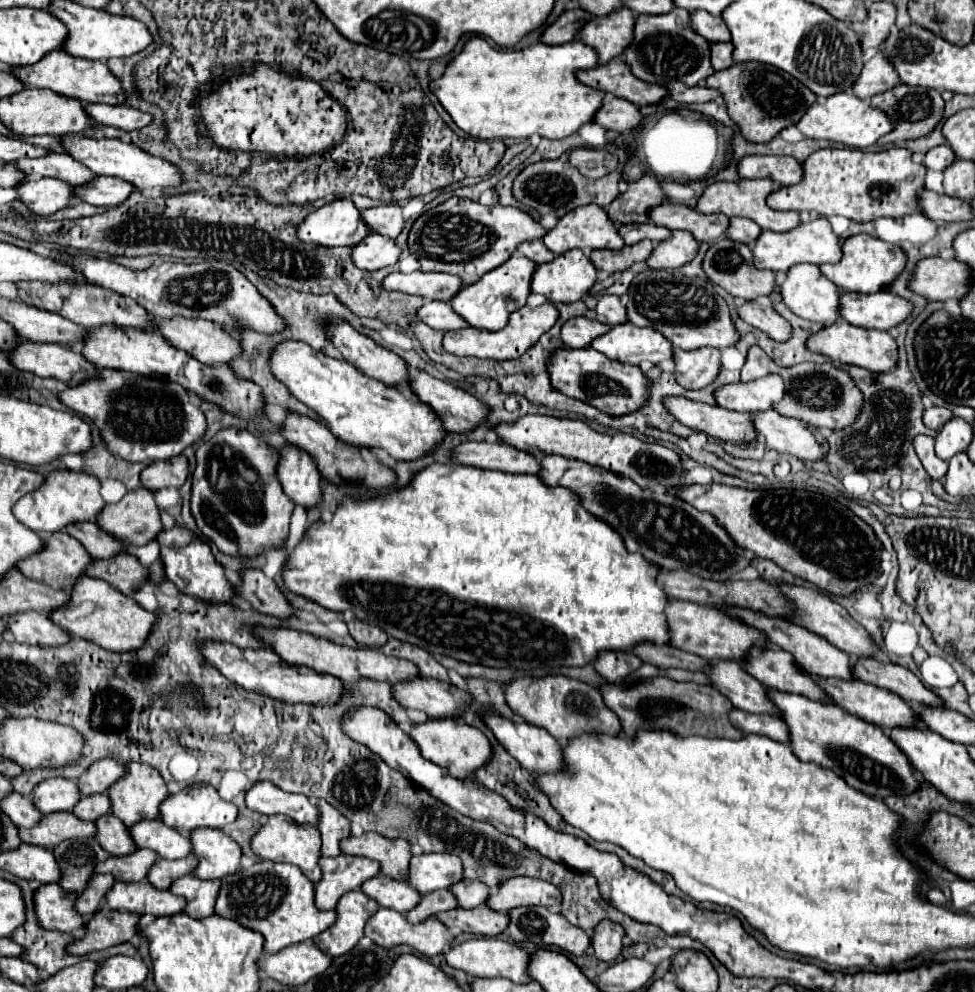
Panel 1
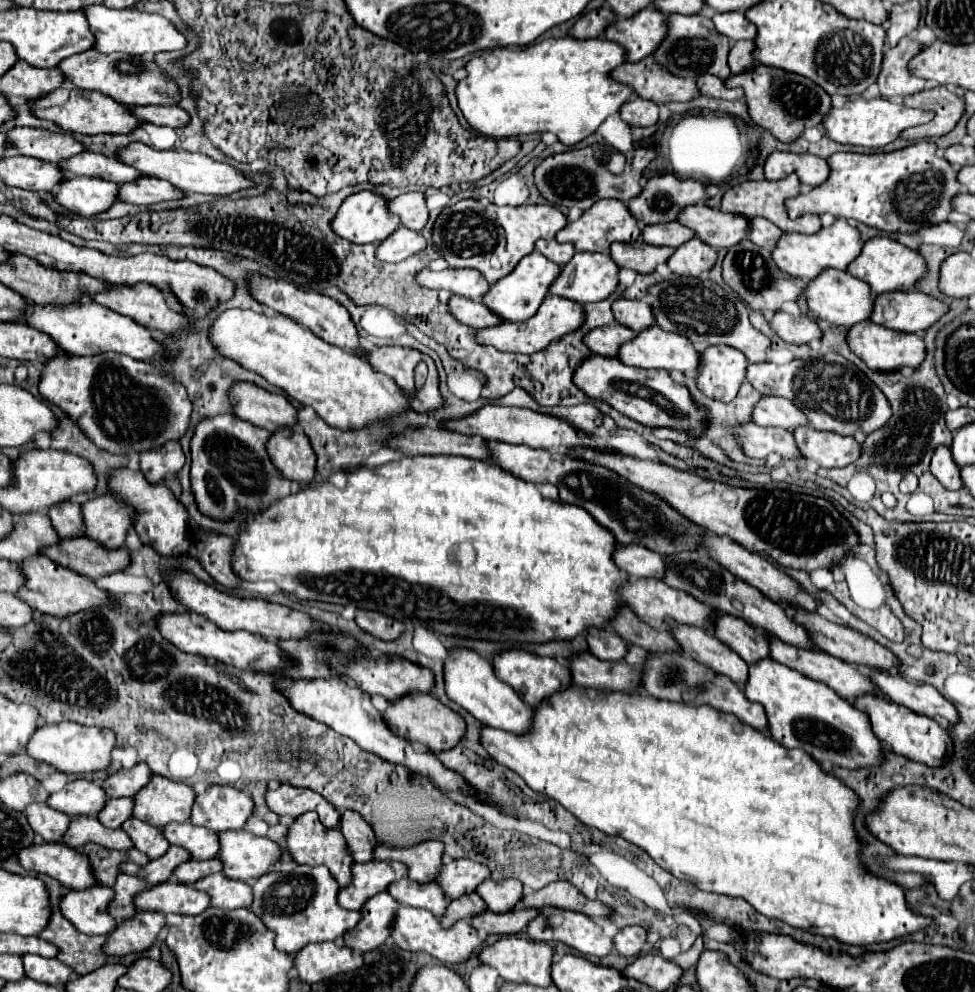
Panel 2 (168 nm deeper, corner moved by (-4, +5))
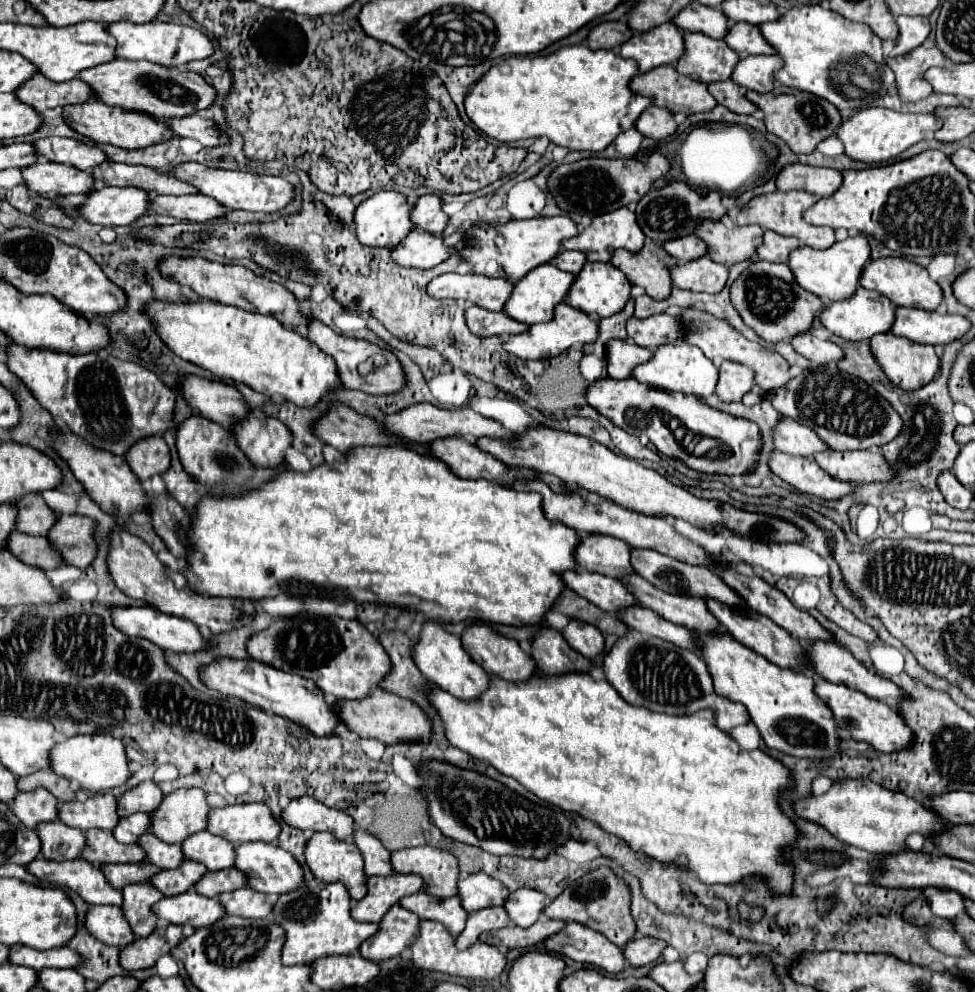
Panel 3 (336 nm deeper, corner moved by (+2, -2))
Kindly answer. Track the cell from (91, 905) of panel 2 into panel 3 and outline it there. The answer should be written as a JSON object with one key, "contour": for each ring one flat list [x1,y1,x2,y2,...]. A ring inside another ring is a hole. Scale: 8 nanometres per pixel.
{"contour":[[92,905,88,911,88,917,86,917,86,927,102,943,114,945,120,949,124,949,128,943,132,943,136,939,134,931,130,931,130,925,120,907]]}

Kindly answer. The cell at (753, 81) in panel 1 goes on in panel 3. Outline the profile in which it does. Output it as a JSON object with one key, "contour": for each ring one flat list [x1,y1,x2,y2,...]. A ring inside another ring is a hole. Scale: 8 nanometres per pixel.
{"contour":[[778,85,774,91,764,93,764,95,746,91,746,97,750,97,750,101,756,103,764,111,764,123,766,123,768,131,774,133,776,137,780,137,794,153,806,153,806,155,812,153,820,141,836,135,836,131,842,123,838,109,830,101,810,95,806,91]]}

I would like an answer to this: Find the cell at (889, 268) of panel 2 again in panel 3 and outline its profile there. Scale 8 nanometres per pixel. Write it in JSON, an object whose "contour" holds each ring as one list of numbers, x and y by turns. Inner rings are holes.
{"contour":[[886,257,886,259,874,259,866,265,860,285,864,289,872,289,888,297,896,307,914,307,914,309,924,309,924,311,936,311,942,303,942,289,936,281,930,279,928,271,920,267,914,261,902,259,902,257]]}

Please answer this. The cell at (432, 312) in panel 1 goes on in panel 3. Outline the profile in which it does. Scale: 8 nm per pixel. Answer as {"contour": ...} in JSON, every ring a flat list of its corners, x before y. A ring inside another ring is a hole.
{"contour":[[468,307,466,311,466,323,470,331,474,331,478,337,488,337,488,335,498,335,498,337,508,337,516,333,524,333,528,325,522,325,514,321,512,317,506,317,504,311,488,311,482,307]]}

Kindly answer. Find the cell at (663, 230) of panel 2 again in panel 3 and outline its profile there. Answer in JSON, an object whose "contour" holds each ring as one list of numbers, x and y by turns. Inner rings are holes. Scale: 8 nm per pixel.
{"contour":[[696,235,680,237,676,241,666,241,662,247,674,259,678,259,678,263,688,263,692,259,698,259,698,257,704,257,706,255,706,243,700,237,696,237]]}

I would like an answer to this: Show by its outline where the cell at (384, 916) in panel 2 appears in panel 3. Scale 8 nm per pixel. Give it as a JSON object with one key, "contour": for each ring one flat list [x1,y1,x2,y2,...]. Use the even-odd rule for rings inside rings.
{"contour":[[394,905,380,921,380,931,362,943,362,957,376,963,398,957,418,937,418,925,418,915,406,911,400,905]]}

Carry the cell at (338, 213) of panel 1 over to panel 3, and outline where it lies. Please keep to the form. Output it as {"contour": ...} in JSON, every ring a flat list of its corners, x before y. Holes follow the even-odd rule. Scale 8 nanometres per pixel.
{"contour":[[400,191,374,193,354,213,354,225,356,225,358,241,362,245,368,245,368,247,394,249,394,245,400,245,402,237,406,237,414,229,414,223,410,221,410,209,414,209,414,205,410,205,408,199]]}

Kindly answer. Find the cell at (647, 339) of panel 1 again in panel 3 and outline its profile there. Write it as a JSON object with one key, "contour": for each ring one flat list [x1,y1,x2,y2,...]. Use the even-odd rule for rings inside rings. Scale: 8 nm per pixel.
{"contour":[[688,343,662,345,654,351,654,357,648,363,638,365,634,369,634,379,638,379,640,383,650,385,654,389,678,391,678,393,684,393,684,395,694,395,698,399,706,399,706,397,714,395,714,389,716,389,716,383,718,383,718,369,694,345,688,345]]}

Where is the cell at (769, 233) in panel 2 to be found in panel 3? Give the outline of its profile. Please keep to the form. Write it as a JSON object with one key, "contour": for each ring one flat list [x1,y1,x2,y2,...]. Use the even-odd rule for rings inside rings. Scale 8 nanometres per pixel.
{"contour":[[774,231,764,233,764,243,758,247,758,259,770,263,786,263,788,255,800,247,800,241,794,237,782,237]]}

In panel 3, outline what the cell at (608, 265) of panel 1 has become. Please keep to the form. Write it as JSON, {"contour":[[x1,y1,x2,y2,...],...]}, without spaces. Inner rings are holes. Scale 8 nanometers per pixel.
{"contour":[[654,241,646,243,638,253,618,249,612,257,612,265,618,267,632,285,642,285,656,301,666,299,672,291,670,269,676,265,676,259]]}

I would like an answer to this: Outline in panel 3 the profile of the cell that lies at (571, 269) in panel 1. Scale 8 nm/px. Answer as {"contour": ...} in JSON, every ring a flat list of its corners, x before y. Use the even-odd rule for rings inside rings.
{"contour":[[586,263,586,267,578,273,564,303,572,305,576,309,582,309,588,315,596,313,598,317,610,317,610,315,616,315,624,309,624,305,630,299,630,287,632,287,632,283,628,281,628,277,620,269,616,269,614,265,610,265,610,263]]}

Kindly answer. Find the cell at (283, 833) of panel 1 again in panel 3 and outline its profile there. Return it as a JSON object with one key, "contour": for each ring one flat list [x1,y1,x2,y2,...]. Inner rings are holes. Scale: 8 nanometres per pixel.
{"contour":[[314,833,314,837,306,845,306,863,318,881,324,881,324,883,340,881,340,883,344,883,348,887,350,895,354,897,354,901,360,901,368,893,368,889,366,889,368,875,364,873,362,853,352,841,338,841,330,833]]}

